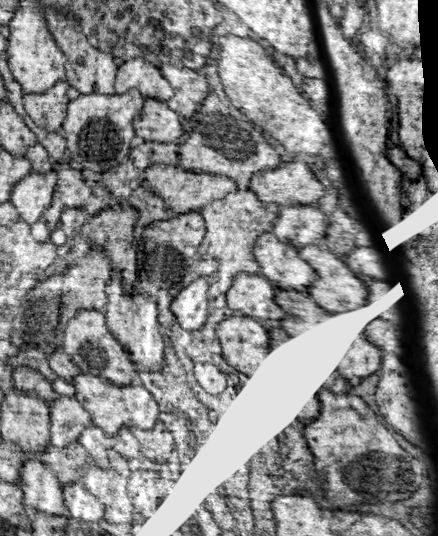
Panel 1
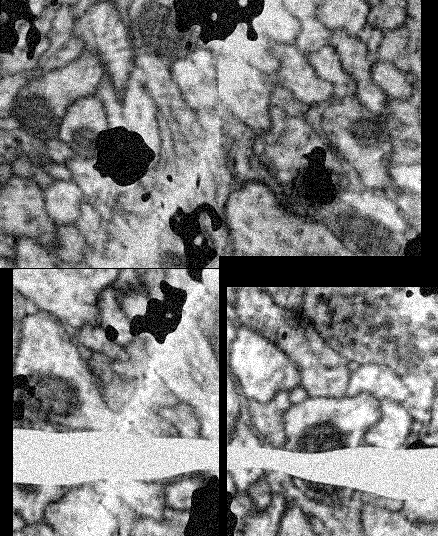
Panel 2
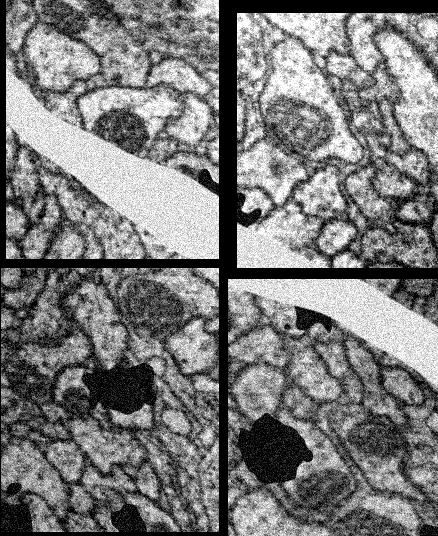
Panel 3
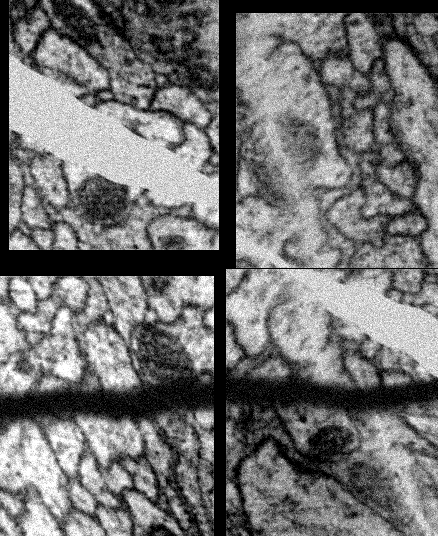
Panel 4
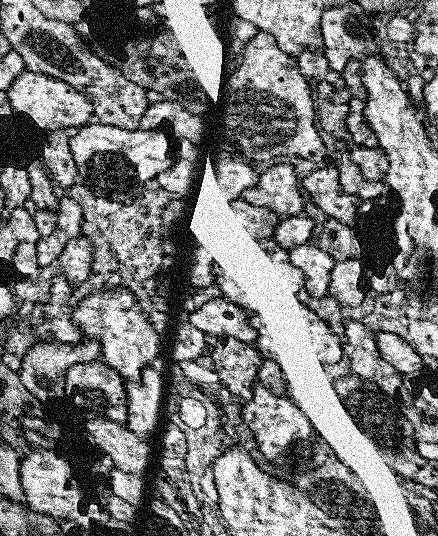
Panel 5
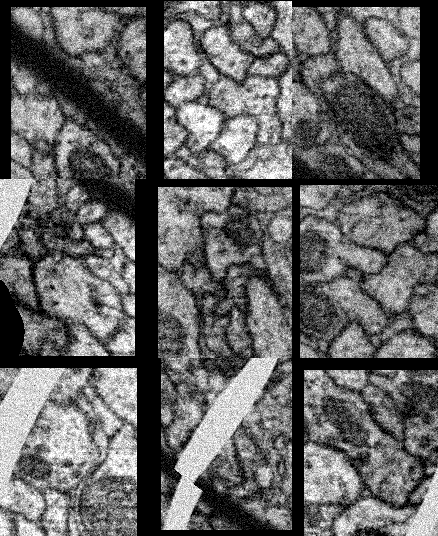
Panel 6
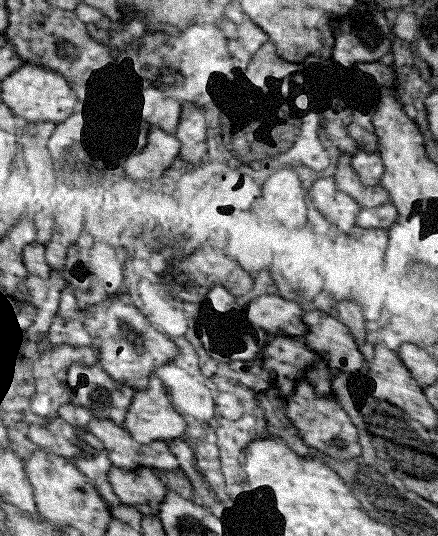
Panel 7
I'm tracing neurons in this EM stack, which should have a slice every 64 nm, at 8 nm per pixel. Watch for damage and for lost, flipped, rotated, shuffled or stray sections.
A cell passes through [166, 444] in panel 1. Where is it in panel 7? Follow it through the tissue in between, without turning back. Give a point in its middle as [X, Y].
[176, 481]

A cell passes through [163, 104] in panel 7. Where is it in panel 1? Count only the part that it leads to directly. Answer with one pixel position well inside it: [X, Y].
[134, 74]

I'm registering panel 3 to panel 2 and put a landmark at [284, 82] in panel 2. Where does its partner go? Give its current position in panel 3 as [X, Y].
[293, 379]

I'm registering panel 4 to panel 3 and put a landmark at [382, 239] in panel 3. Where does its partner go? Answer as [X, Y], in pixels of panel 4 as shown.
[372, 255]

